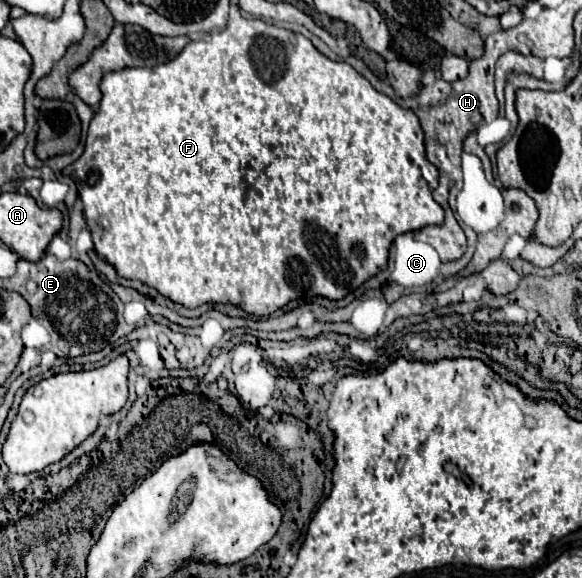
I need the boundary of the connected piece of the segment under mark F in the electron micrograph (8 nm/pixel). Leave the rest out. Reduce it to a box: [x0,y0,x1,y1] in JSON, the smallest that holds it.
[64,19,444,317]

